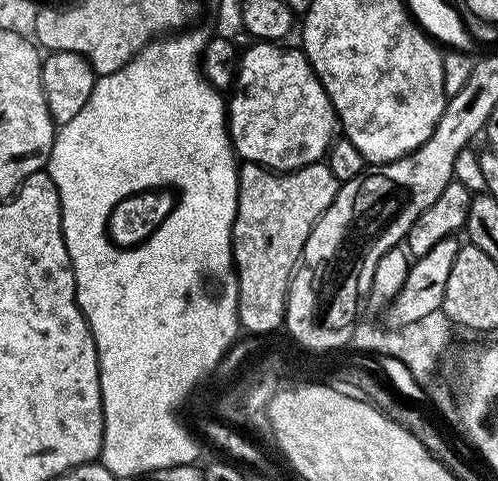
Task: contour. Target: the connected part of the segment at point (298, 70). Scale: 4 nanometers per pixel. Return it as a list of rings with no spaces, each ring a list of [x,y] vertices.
[[[253,42],[250,43],[250,48],[240,53],[237,62],[237,78],[231,89],[231,95],[227,100],[227,119],[229,121],[229,137],[233,143],[234,153],[242,161],[250,164],[259,164],[263,168],[268,168],[275,172],[294,172],[297,168],[302,168],[308,164],[316,164],[326,159],[329,147],[333,145],[335,137],[339,132],[339,125],[337,123],[337,115],[331,106],[331,102],[327,98],[327,94],[323,90],[323,86],[319,82],[319,78],[315,74],[315,70],[309,65],[309,56],[306,55],[300,47],[281,48],[280,43],[277,42]]]

